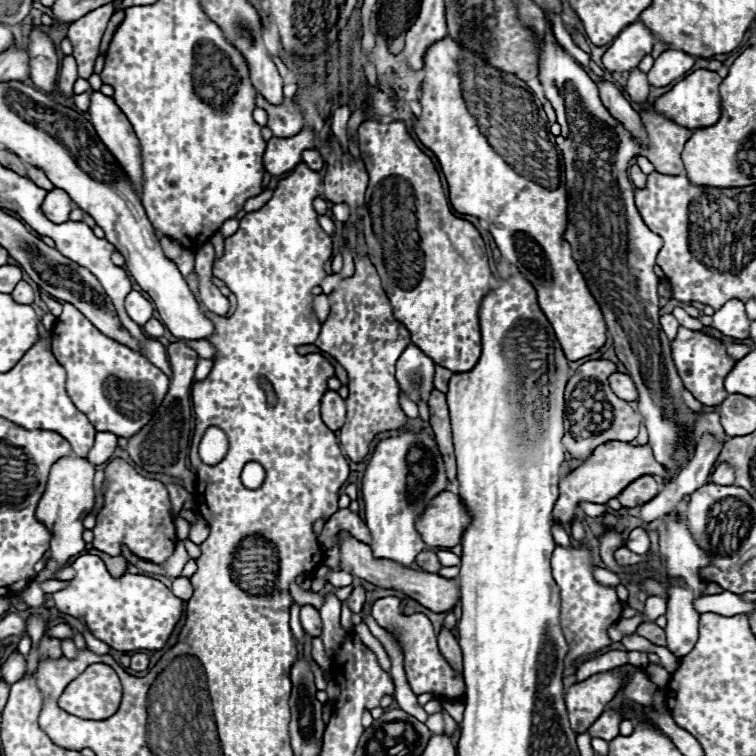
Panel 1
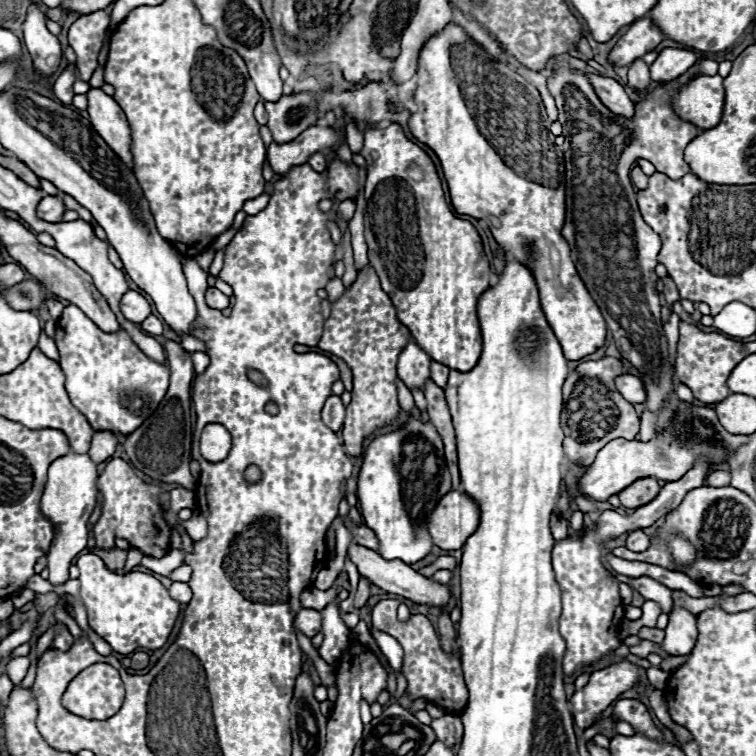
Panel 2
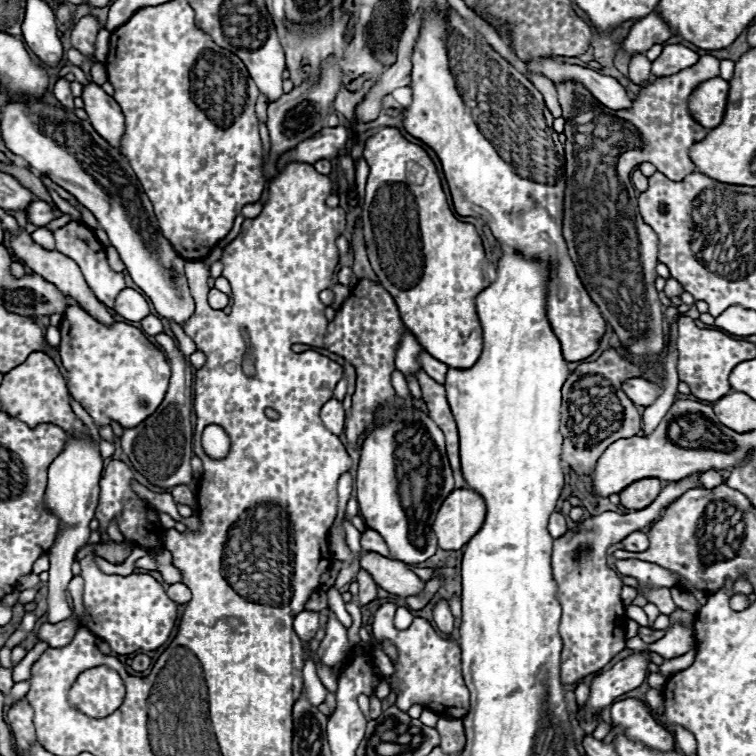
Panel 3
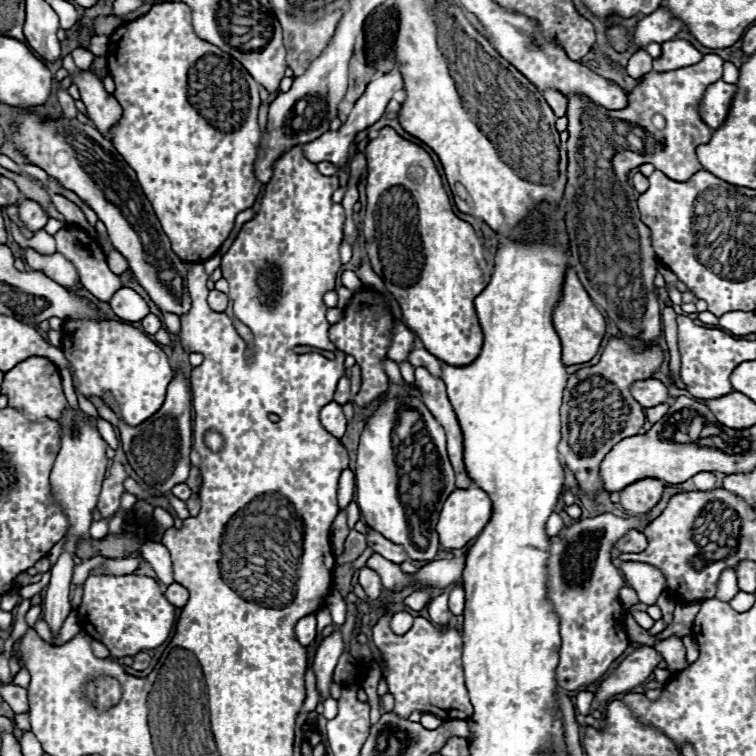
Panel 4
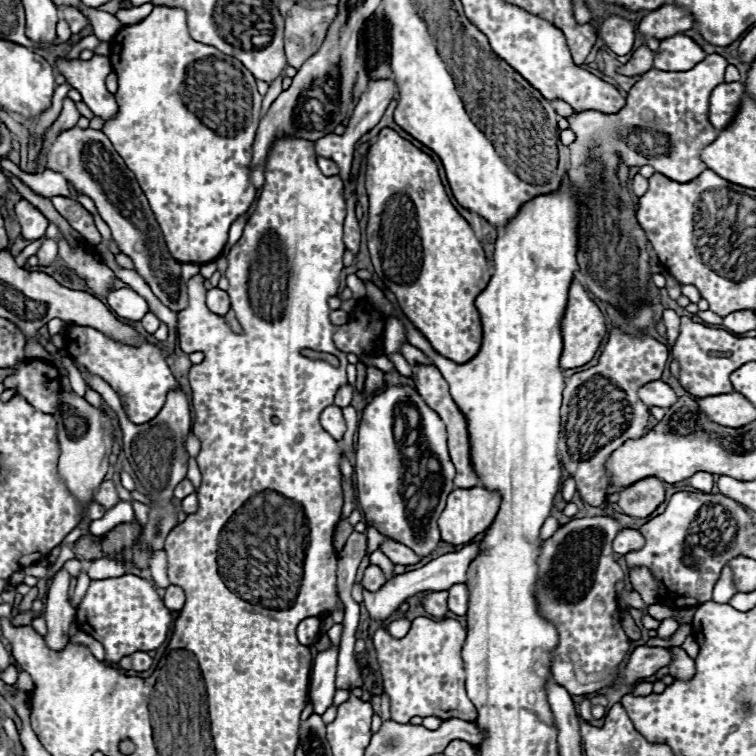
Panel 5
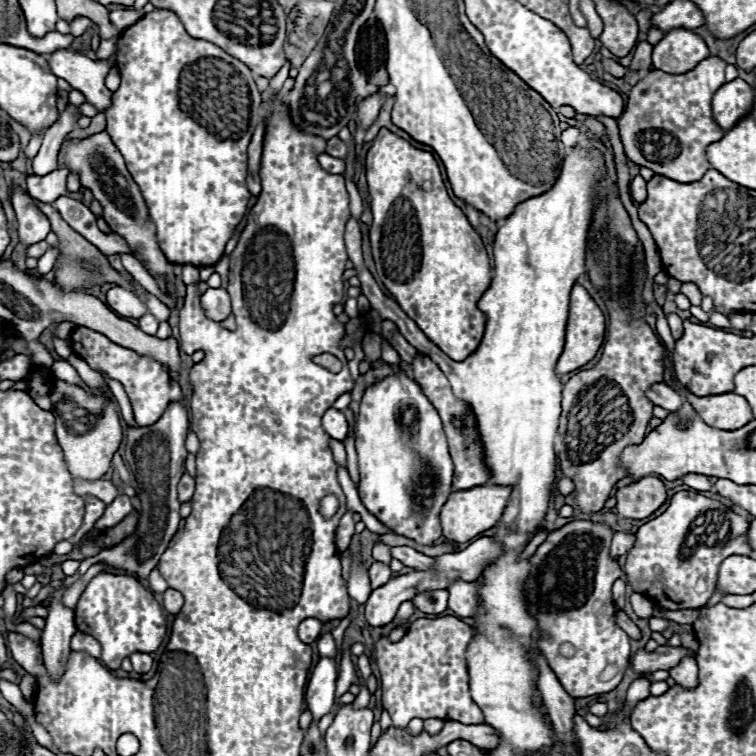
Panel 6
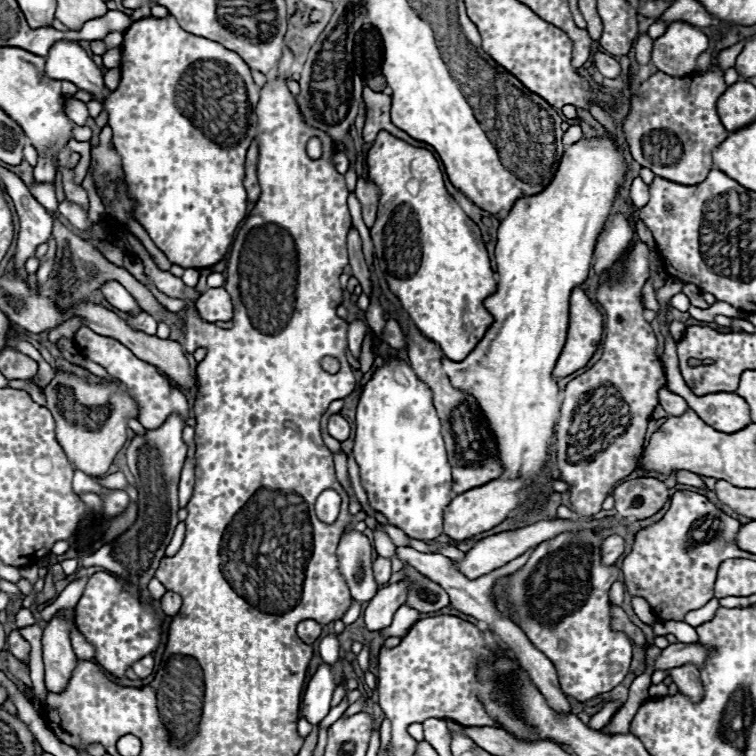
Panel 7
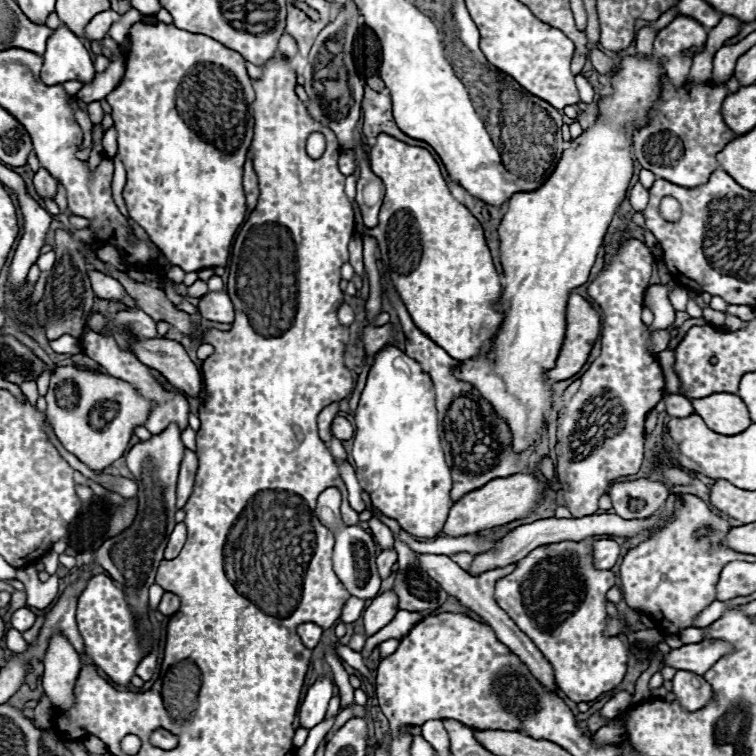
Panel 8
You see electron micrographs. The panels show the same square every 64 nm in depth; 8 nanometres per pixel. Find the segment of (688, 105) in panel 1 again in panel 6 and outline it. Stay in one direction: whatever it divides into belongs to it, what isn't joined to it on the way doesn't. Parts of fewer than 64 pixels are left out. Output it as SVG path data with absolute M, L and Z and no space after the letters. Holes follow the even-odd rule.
M736 78L716 90L712 98L712 116L722 130L730 130L744 118L754 104L754 90L744 80Z

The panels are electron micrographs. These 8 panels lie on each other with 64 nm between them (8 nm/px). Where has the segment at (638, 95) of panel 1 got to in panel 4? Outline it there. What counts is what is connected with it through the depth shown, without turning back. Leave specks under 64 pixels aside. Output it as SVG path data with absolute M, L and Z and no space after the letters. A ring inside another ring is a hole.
M638 50L630 62L628 62L628 74L632 78L642 78L644 74L648 74L652 70L652 58L648 56L646 50Z

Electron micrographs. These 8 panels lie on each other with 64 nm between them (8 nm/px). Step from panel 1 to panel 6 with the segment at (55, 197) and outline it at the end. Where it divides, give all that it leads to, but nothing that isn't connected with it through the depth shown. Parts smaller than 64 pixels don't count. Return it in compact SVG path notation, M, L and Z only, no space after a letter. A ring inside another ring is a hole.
M16 186L12 192L12 206L18 218L18 234L20 234L20 242L30 246L34 242L40 242L46 238L46 234L50 232L50 222L48 218L32 204L32 198L20 188Z

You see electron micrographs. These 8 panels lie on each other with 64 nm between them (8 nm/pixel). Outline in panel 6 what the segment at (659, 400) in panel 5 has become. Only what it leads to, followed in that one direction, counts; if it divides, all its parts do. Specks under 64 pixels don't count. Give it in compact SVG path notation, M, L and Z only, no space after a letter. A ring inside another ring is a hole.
M654 384L648 392L646 392L646 398L650 400L650 402L654 402L654 406L662 406L662 408L666 408L668 412L676 412L680 406L682 406L682 398L680 398L680 394L674 390L674 388L670 388L668 384Z

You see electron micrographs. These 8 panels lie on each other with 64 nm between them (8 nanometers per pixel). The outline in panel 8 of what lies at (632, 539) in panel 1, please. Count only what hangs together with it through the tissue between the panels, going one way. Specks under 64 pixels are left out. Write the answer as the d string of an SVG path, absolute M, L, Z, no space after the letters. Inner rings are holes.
M606 538L606 540L598 540L594 542L594 550L592 550L592 556L594 556L594 566L600 568L600 570L610 570L618 556L620 556L620 546L616 540L612 538Z

